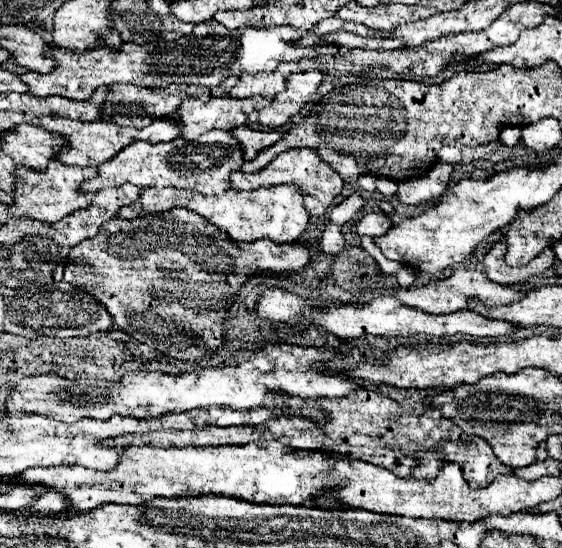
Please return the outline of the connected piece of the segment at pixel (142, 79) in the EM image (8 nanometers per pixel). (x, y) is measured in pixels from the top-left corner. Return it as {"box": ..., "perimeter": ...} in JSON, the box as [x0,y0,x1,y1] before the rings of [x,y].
{"box":[22,18,388,100],"perimeter":[[[328,18],[320,20],[312,30],[300,32],[292,26],[270,26],[270,28],[240,28],[240,30],[228,30],[222,24],[216,24],[210,20],[208,24],[198,24],[196,32],[188,38],[178,38],[174,42],[156,42],[156,44],[134,44],[126,42],[120,52],[108,50],[108,48],[96,48],[86,52],[74,52],[74,50],[62,50],[54,48],[52,54],[58,62],[58,66],[50,74],[38,74],[38,72],[26,72],[22,74],[22,80],[30,86],[30,92],[34,96],[66,96],[72,100],[88,100],[92,92],[106,84],[136,84],[136,86],[150,86],[150,88],[166,88],[172,82],[174,84],[198,84],[198,86],[218,86],[222,84],[230,74],[258,74],[258,72],[274,72],[278,64],[282,62],[298,62],[306,56],[306,50],[298,46],[296,42],[302,36],[318,36],[324,38],[332,32],[352,32],[358,36],[368,38],[380,38],[388,36],[388,32],[366,28],[364,24],[340,20],[340,18]]]}

